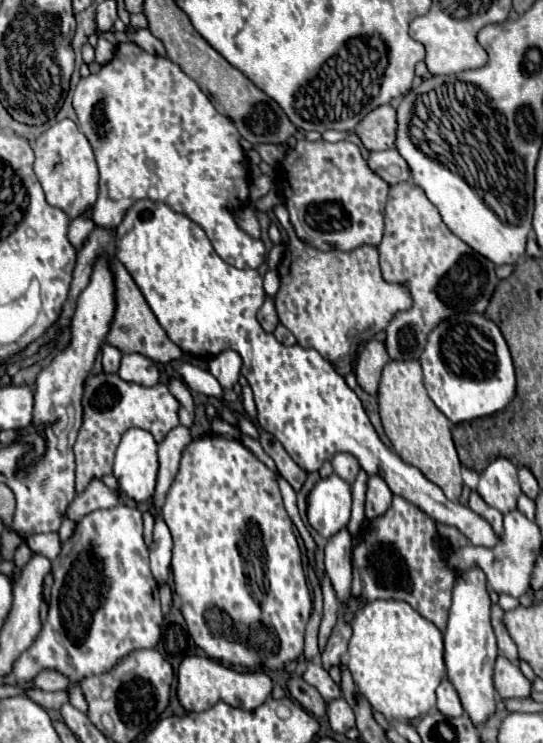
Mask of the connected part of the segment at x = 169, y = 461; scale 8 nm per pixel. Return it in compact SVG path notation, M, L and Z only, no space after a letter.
M175 427L169 431L169 435L159 445L159 477L157 477L157 489L155 489L155 505L161 507L165 501L165 493L175 479L175 473L179 469L181 453L191 443L191 431L189 427Z

